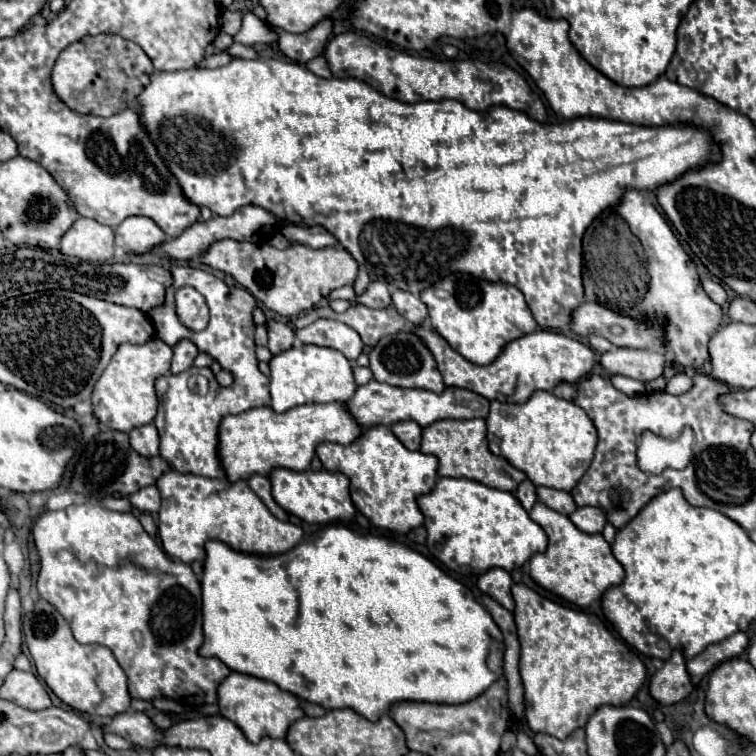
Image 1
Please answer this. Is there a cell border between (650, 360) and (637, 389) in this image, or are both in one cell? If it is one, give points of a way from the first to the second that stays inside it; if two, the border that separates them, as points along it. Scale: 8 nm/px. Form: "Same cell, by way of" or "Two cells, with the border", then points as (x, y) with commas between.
Two cells, with the border (609, 375), (624, 375), (627, 377), (632, 377), (637, 381), (643, 381), (643, 383), (646, 384)

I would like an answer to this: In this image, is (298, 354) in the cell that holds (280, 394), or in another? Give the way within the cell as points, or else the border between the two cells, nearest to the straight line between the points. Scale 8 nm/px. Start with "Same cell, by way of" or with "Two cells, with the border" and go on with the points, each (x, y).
Same cell, by way of (278, 367)

